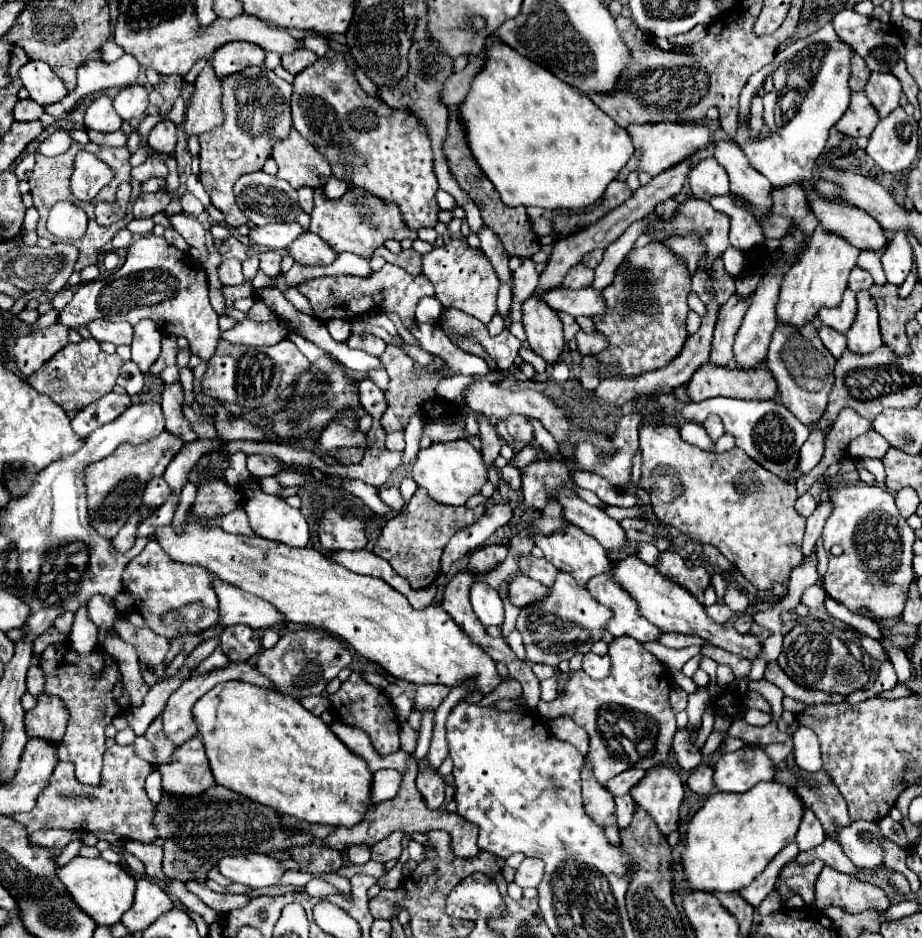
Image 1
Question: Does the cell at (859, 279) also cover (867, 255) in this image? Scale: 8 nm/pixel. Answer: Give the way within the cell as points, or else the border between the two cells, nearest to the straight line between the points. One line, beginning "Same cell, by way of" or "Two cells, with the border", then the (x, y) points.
Two cells, with the border (856, 266), (859, 266), (860, 268), (862, 268), (862, 270), (866, 270), (866, 272), (869, 272), (870, 276), (872, 276), (873, 281), (875, 283)

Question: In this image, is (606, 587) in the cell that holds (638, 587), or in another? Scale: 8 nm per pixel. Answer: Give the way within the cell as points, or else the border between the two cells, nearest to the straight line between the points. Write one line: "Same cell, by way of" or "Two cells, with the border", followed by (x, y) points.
Two cells, with the border (609, 574), (637, 602), (640, 614), (653, 625), (661, 628), (661, 631), (665, 633)

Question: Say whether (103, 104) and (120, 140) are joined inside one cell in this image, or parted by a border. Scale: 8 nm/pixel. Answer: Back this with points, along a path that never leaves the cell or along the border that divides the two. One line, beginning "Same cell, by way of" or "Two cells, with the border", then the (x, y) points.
Two cells, with the border (86, 129), (92, 129), (93, 131), (103, 133), (117, 132), (118, 130), (122, 129)

